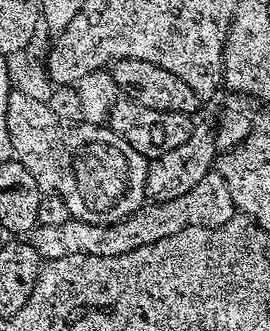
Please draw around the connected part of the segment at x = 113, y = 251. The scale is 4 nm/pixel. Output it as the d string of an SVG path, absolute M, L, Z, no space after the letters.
M210 175L195 183L195 187L187 191L187 195L179 195L179 199L146 203L119 223L100 225L71 219L67 223L58 223L51 227L38 225L28 234L27 241L33 245L45 263L55 259L67 259L67 255L114 257L127 255L127 251L135 251L139 247L147 247L147 243L159 243L159 239L167 239L188 229L214 229L234 220L234 217L233 200L227 187L221 177Z

